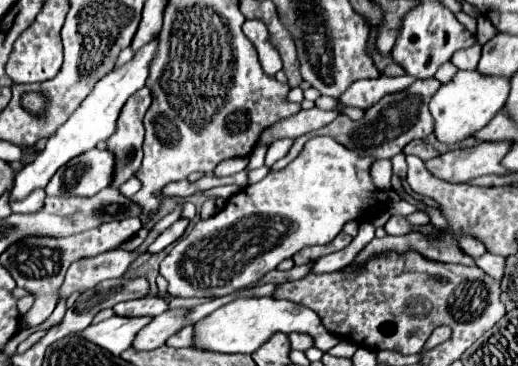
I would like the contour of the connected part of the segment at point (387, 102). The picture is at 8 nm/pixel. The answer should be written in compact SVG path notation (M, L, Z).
M427 78L427 80L415 80L409 88L401 90L401 92L393 92L383 96L375 106L365 110L365 116L361 120L351 120L345 114L339 114L331 124L303 134L299 136L291 150L287 152L287 156L279 159L273 164L271 170L281 170L301 152L303 144L313 138L313 136L331 136L335 138L339 144L343 144L349 150L359 152L361 148L361 156L371 156L371 158L393 158L395 154L399 154L411 140L417 138L427 138L433 132L433 120L431 120L431 112L429 112L429 102L433 98L433 94L441 88L441 82L435 78Z

